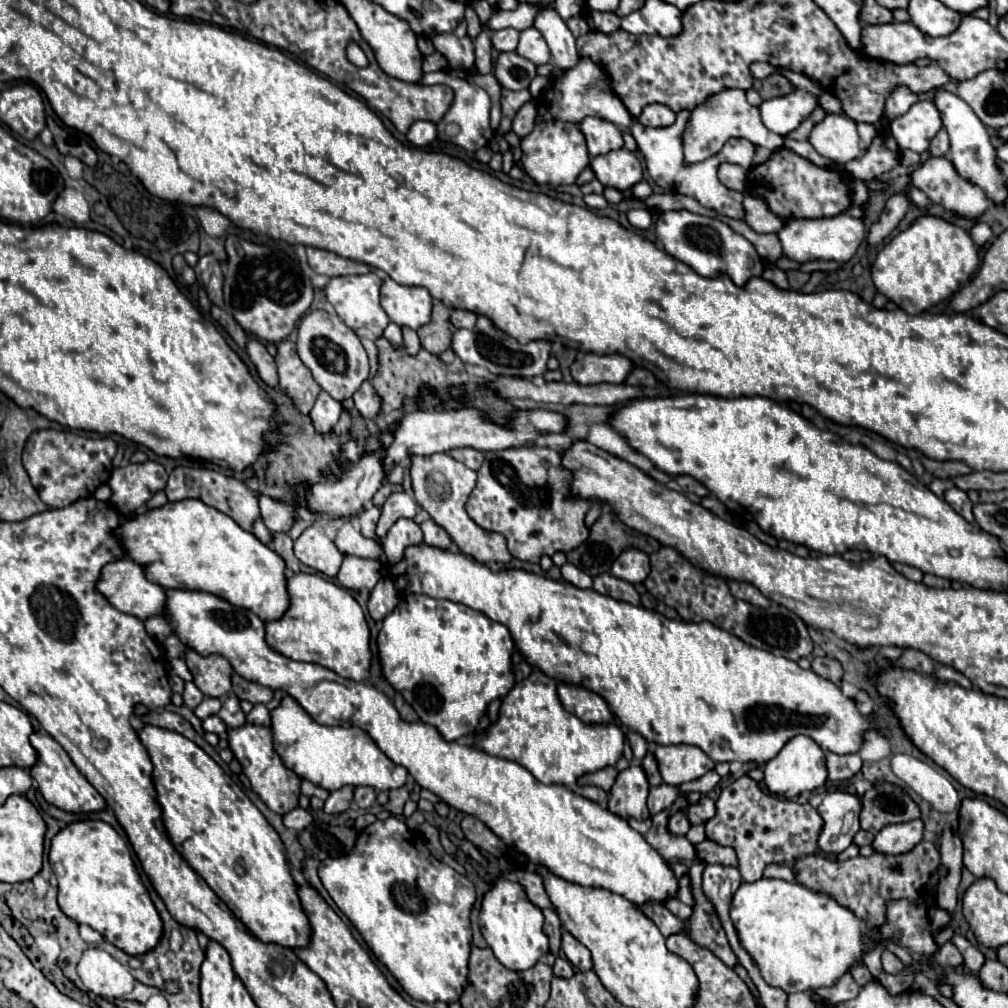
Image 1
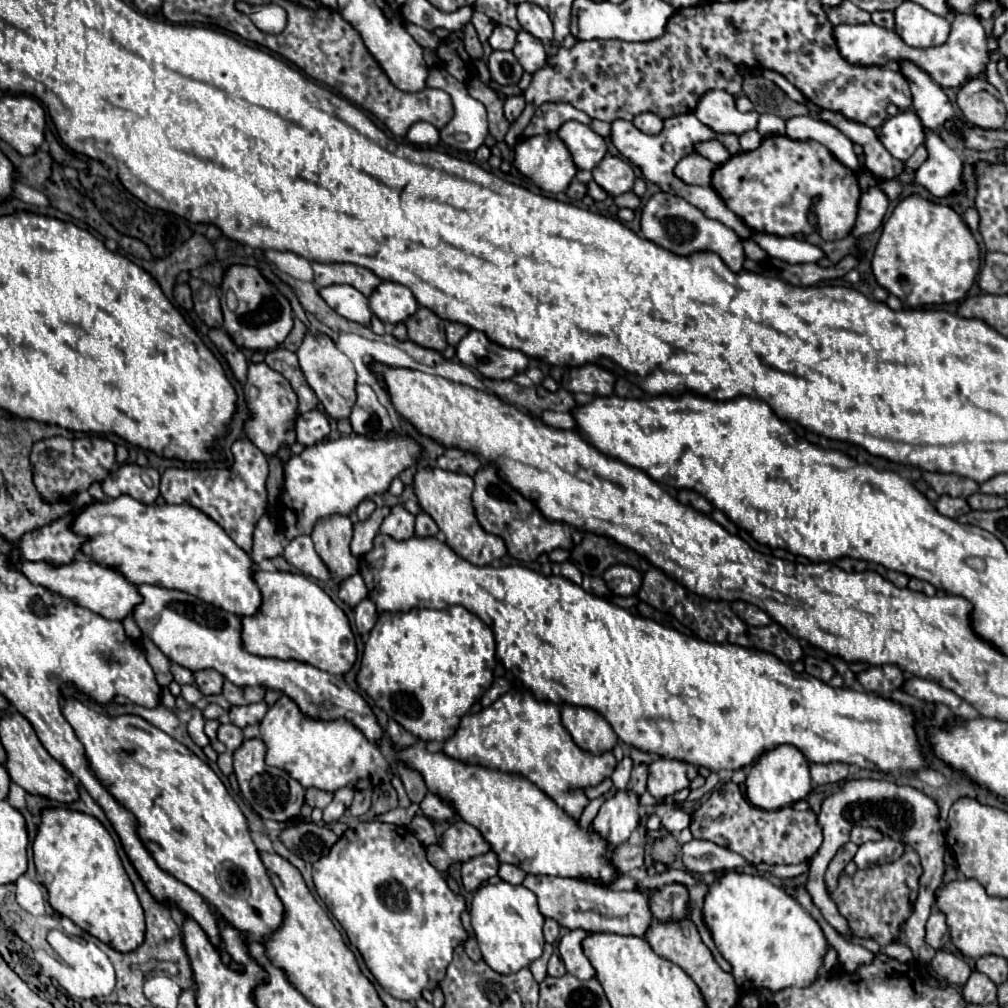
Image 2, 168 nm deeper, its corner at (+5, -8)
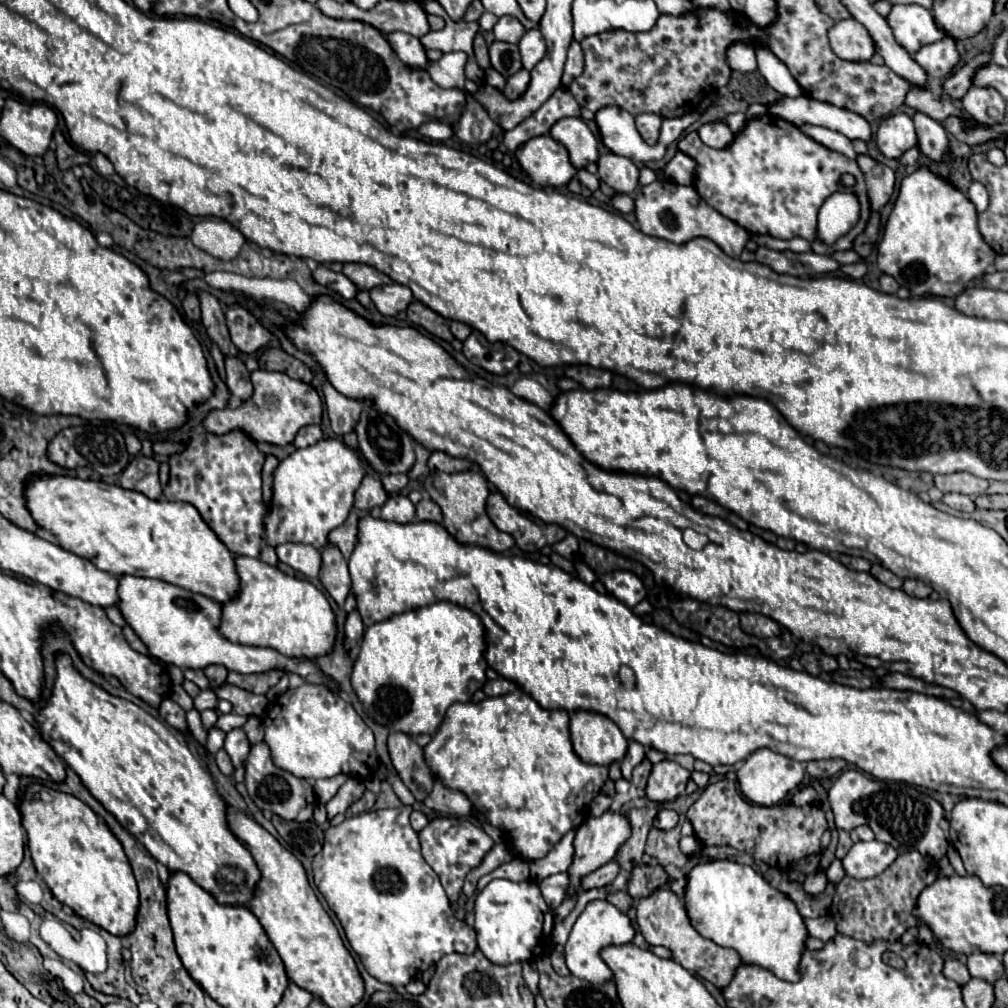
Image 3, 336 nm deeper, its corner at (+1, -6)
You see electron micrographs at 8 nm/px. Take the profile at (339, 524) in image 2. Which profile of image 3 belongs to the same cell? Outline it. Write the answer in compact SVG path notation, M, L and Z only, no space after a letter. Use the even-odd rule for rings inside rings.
M328 545L322 549L320 581L330 593L330 597L342 607L350 593L350 575L348 575L346 559L334 545Z

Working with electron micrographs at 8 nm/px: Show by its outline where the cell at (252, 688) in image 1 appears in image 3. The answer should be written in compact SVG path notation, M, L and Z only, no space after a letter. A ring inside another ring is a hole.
M270 669L270 671L264 671L264 673L252 673L252 675L242 675L242 673L228 673L228 683L236 685L236 687L242 687L246 691L252 691L252 693L260 693L264 695L270 687L274 687L280 677L284 675L282 669Z

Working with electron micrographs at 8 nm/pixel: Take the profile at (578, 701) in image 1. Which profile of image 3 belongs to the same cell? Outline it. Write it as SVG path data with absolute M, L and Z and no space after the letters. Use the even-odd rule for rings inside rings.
M572 713L570 735L574 753L590 765L608 767L614 761L622 761L628 749L628 739L620 733L618 725L600 713Z

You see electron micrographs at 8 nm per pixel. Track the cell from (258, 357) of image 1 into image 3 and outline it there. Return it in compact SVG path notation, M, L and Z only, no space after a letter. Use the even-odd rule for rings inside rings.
M260 369L252 373L252 385L254 385L254 395L250 399L250 405L240 405L233 409L230 407L212 409L204 419L206 431L222 435L222 433L240 429L248 433L254 441L288 445L294 441L300 427L322 423L322 399L312 385L304 381L296 381L286 373L260 371Z

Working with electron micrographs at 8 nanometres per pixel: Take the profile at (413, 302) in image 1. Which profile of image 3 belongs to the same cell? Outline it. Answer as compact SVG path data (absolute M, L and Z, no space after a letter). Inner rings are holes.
M392 283L370 289L370 299L382 315L396 315L400 311L406 311L412 301L412 291L404 285Z

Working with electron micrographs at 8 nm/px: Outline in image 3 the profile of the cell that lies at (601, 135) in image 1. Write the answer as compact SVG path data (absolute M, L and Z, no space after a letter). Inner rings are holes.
M564 117L556 121L550 129L550 137L568 149L570 161L576 169L582 169L598 159L596 137L580 117Z

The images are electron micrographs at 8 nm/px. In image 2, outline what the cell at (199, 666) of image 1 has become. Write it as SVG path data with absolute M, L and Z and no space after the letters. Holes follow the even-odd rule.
M212 669L196 671L196 673L194 673L194 681L196 681L196 687L198 687L204 695L220 695L220 693L222 693L224 677L222 677L218 671L212 671Z

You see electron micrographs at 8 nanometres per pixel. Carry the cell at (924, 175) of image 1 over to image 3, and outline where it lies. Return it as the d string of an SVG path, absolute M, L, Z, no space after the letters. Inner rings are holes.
M918 111L912 115L912 121L916 127L920 151L934 161L942 161L950 149L948 147L948 133L944 131L944 127L938 121L934 121L932 117L918 113Z

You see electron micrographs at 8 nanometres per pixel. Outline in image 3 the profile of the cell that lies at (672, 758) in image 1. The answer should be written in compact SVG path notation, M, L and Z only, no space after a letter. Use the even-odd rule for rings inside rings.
M664 759L652 767L646 785L646 797L656 803L674 801L686 789L688 779L690 779L690 771L680 767L676 761Z

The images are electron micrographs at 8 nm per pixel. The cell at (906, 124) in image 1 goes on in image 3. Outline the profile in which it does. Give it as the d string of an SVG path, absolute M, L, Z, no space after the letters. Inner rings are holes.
M894 113L878 125L876 145L878 151L888 159L898 159L908 149L916 147L916 131L914 123L906 113Z

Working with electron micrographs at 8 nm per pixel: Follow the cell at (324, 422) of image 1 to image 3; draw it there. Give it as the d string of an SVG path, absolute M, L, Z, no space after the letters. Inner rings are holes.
M308 425L308 427L302 427L294 439L294 445L296 447L308 447L308 445L314 445L316 441L322 439L322 429L318 425Z

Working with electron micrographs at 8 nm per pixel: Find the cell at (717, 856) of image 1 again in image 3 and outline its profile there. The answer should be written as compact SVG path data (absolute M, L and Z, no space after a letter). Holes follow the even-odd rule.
M682 837L682 839L680 839L680 851L682 851L684 855L690 855L690 853L698 851L700 847L702 847L702 843L700 843L696 837Z

